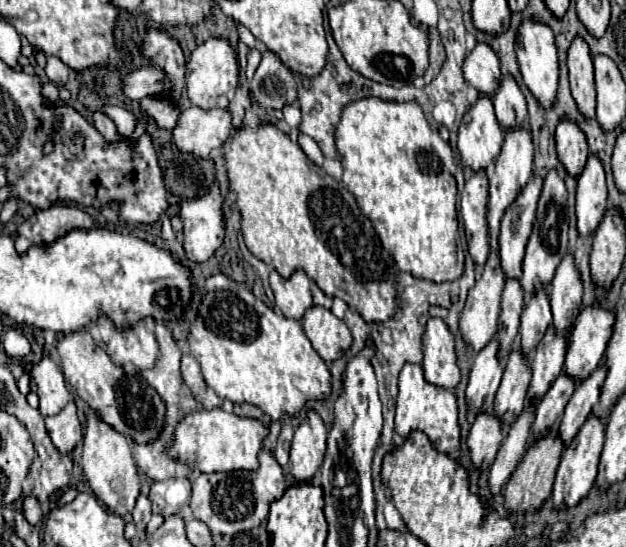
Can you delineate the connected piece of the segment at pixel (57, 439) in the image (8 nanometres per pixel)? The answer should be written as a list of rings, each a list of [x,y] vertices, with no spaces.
[[[73,401],[67,407],[63,407],[61,413],[45,417],[45,427],[59,453],[71,453],[75,445],[83,439],[83,427]]]

